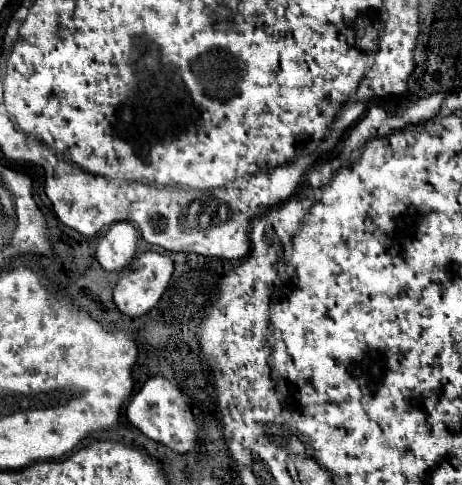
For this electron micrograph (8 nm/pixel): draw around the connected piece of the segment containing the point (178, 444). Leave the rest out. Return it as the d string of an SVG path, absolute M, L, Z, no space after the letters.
M163 376L149 378L145 382L145 386L131 398L131 402L127 406L127 418L145 436L173 448L179 454L191 452L195 446L197 424L193 420L193 414L191 414L187 402L183 400L183 394L171 382L167 382Z

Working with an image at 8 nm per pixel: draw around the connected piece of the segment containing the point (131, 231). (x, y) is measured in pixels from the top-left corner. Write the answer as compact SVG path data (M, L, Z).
M117 222L99 240L97 260L109 272L123 270L137 250L137 232L129 222Z

